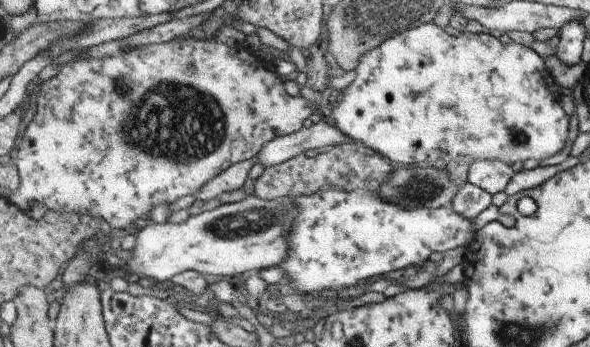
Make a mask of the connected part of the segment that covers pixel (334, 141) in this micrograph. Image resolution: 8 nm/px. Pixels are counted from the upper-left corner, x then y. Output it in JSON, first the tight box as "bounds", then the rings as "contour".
{"bounds":[256,118,352,168],"contour":[[[325,118],[308,129],[303,128],[297,133],[270,141],[270,144],[262,147],[262,151],[256,155],[256,158],[258,164],[267,168],[285,163],[306,152],[347,142],[352,142],[352,139]]]}

